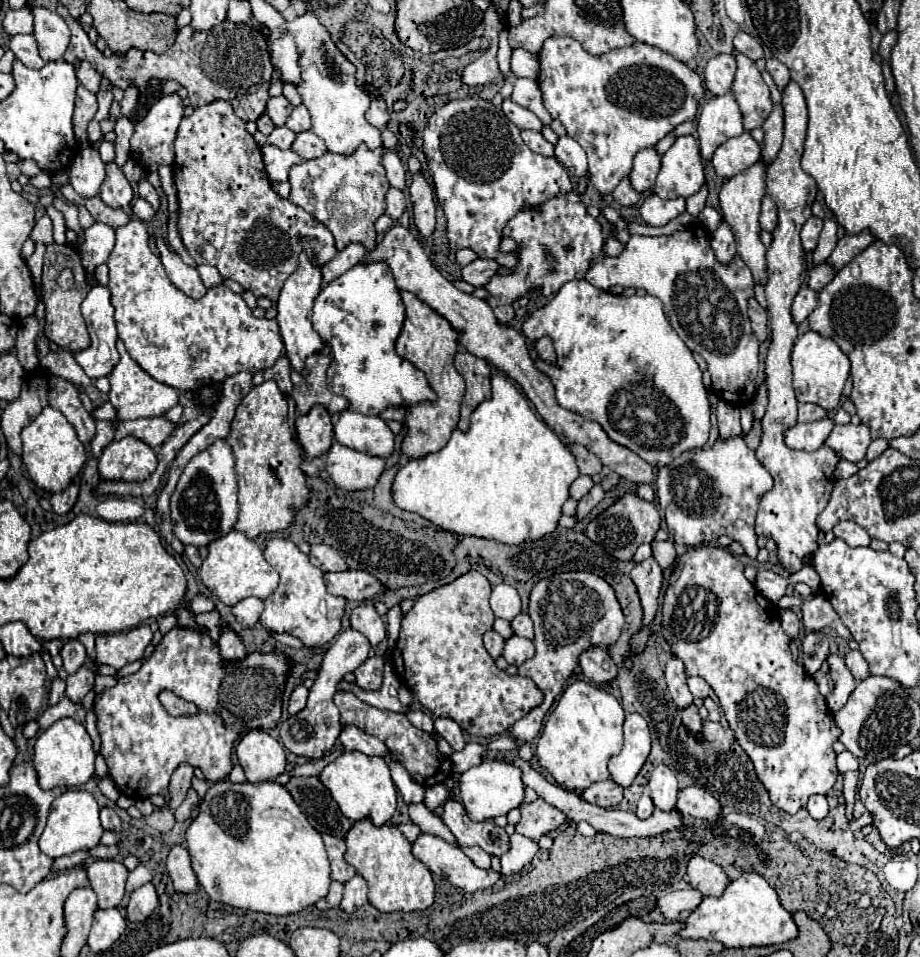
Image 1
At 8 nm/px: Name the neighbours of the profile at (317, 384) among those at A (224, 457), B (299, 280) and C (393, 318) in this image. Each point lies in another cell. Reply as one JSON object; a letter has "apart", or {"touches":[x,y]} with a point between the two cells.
{"A":"apart","B":{"touches":[307,358]},"C":{"touches":[330,387]}}

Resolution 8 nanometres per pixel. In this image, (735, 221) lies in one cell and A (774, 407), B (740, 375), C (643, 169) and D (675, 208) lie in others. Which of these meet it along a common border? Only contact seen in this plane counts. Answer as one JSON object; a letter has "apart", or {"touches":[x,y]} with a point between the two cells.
{"A":{"touches":[765,266]},"B":{"touches":[747,267]},"C":"apart","D":"apart"}

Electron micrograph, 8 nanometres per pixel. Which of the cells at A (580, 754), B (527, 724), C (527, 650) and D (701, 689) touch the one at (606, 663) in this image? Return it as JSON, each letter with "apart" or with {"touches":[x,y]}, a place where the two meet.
{"A":{"touches":[591,682]},"B":{"touches":[588,649]},"C":"apart","D":"apart"}

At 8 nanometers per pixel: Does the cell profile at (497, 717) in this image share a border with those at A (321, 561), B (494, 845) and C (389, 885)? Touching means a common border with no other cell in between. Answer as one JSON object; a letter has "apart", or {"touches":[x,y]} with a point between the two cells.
{"A":"apart","B":"apart","C":"apart"}

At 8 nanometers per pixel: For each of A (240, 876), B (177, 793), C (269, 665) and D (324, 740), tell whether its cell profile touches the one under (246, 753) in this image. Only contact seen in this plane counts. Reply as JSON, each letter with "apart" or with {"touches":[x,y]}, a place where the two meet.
{"A":{"touches":[259,782]},"B":"apart","C":{"touches":[253,730]},"D":{"touches":[282,744]}}

